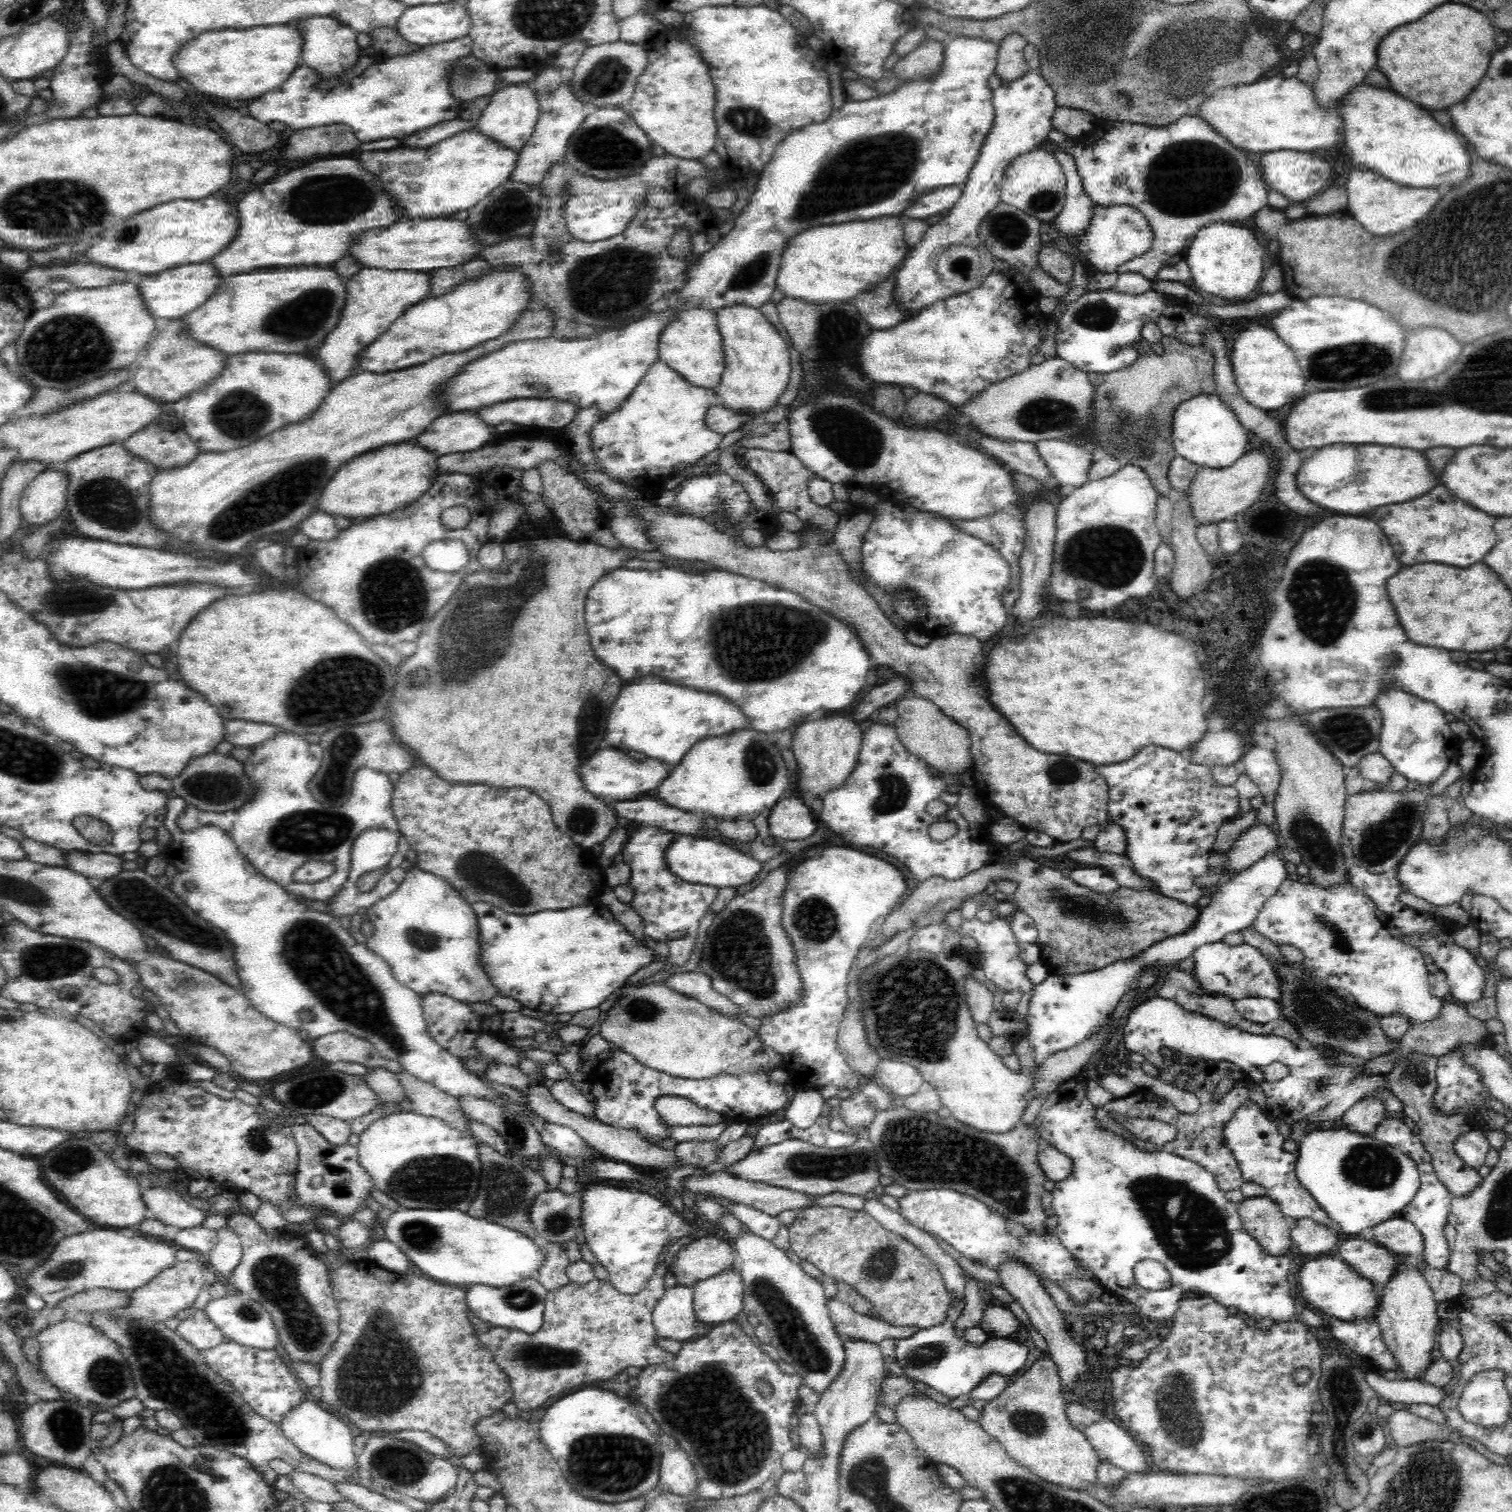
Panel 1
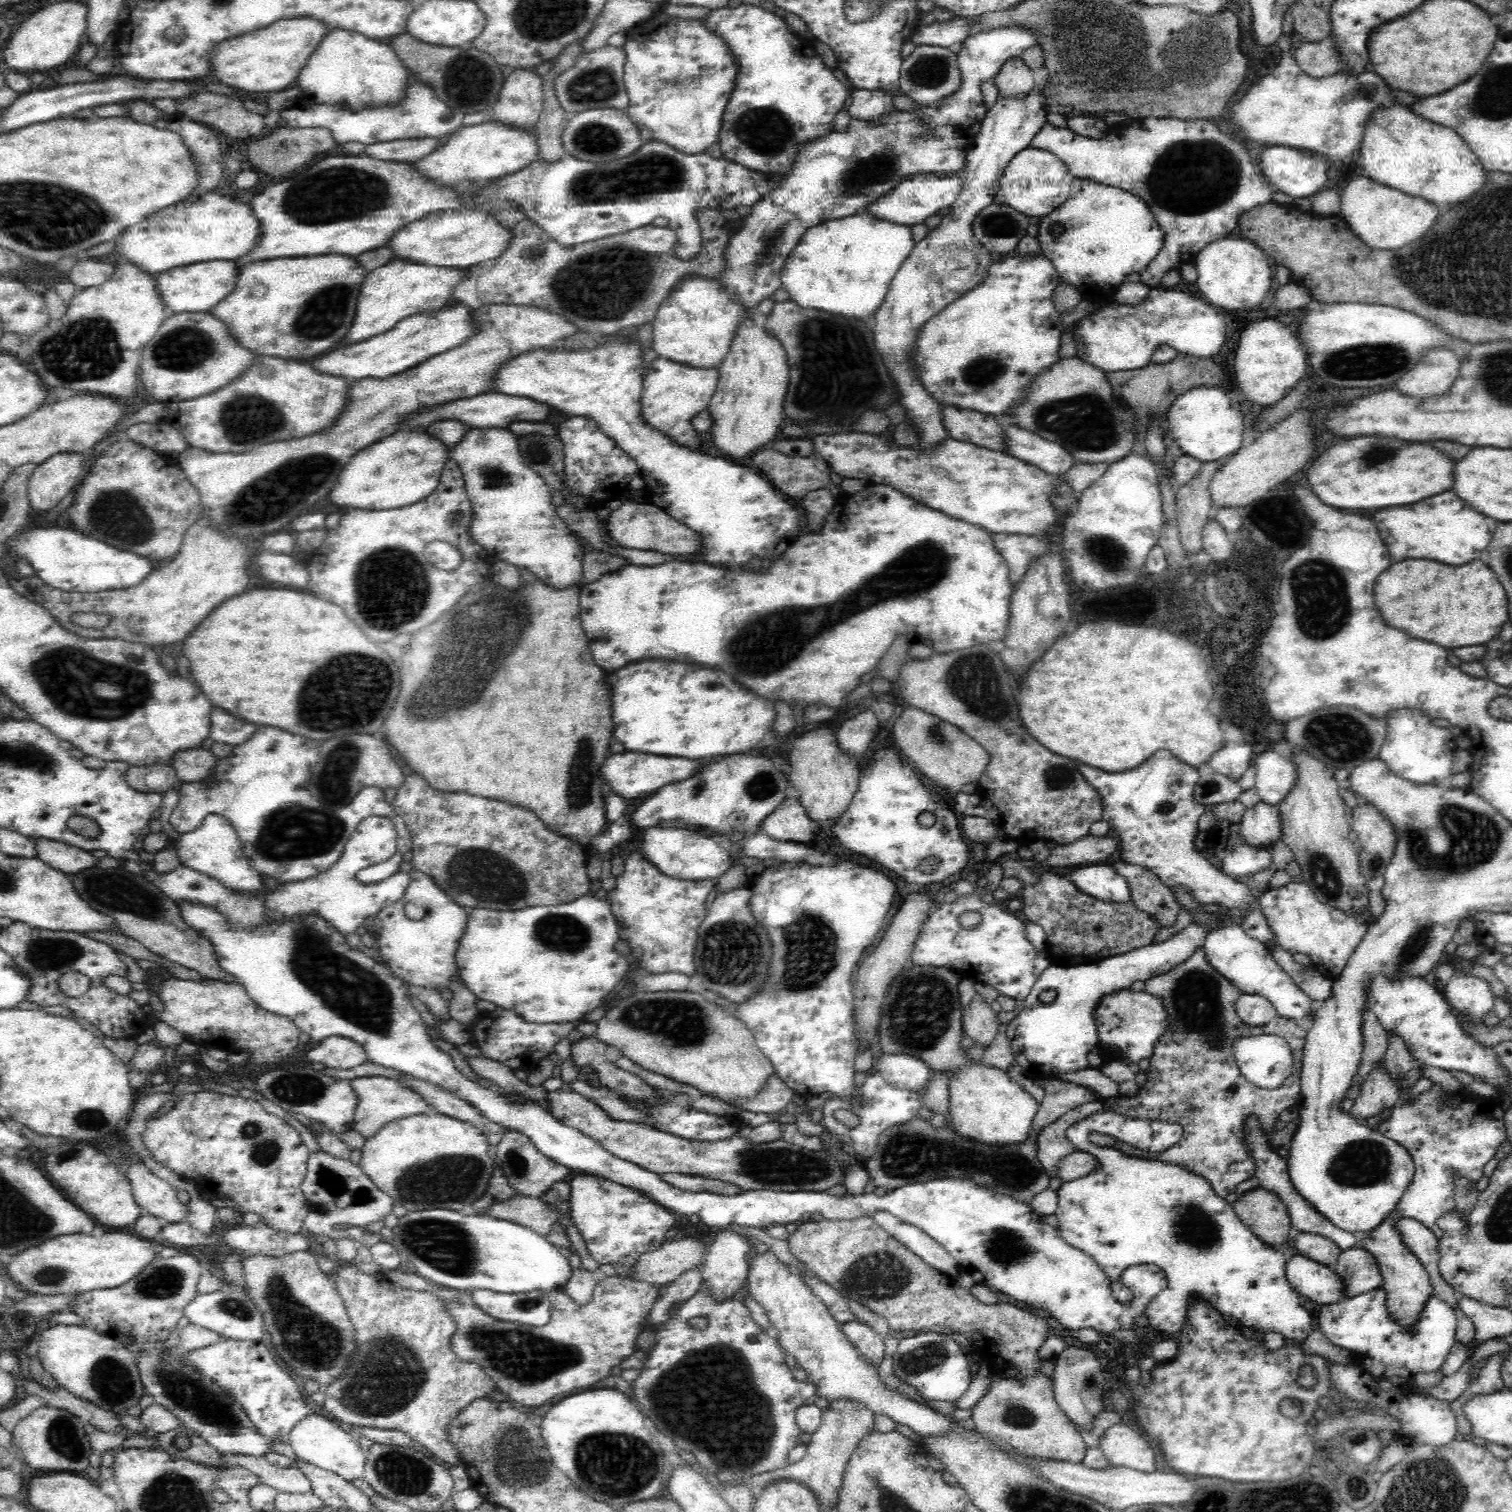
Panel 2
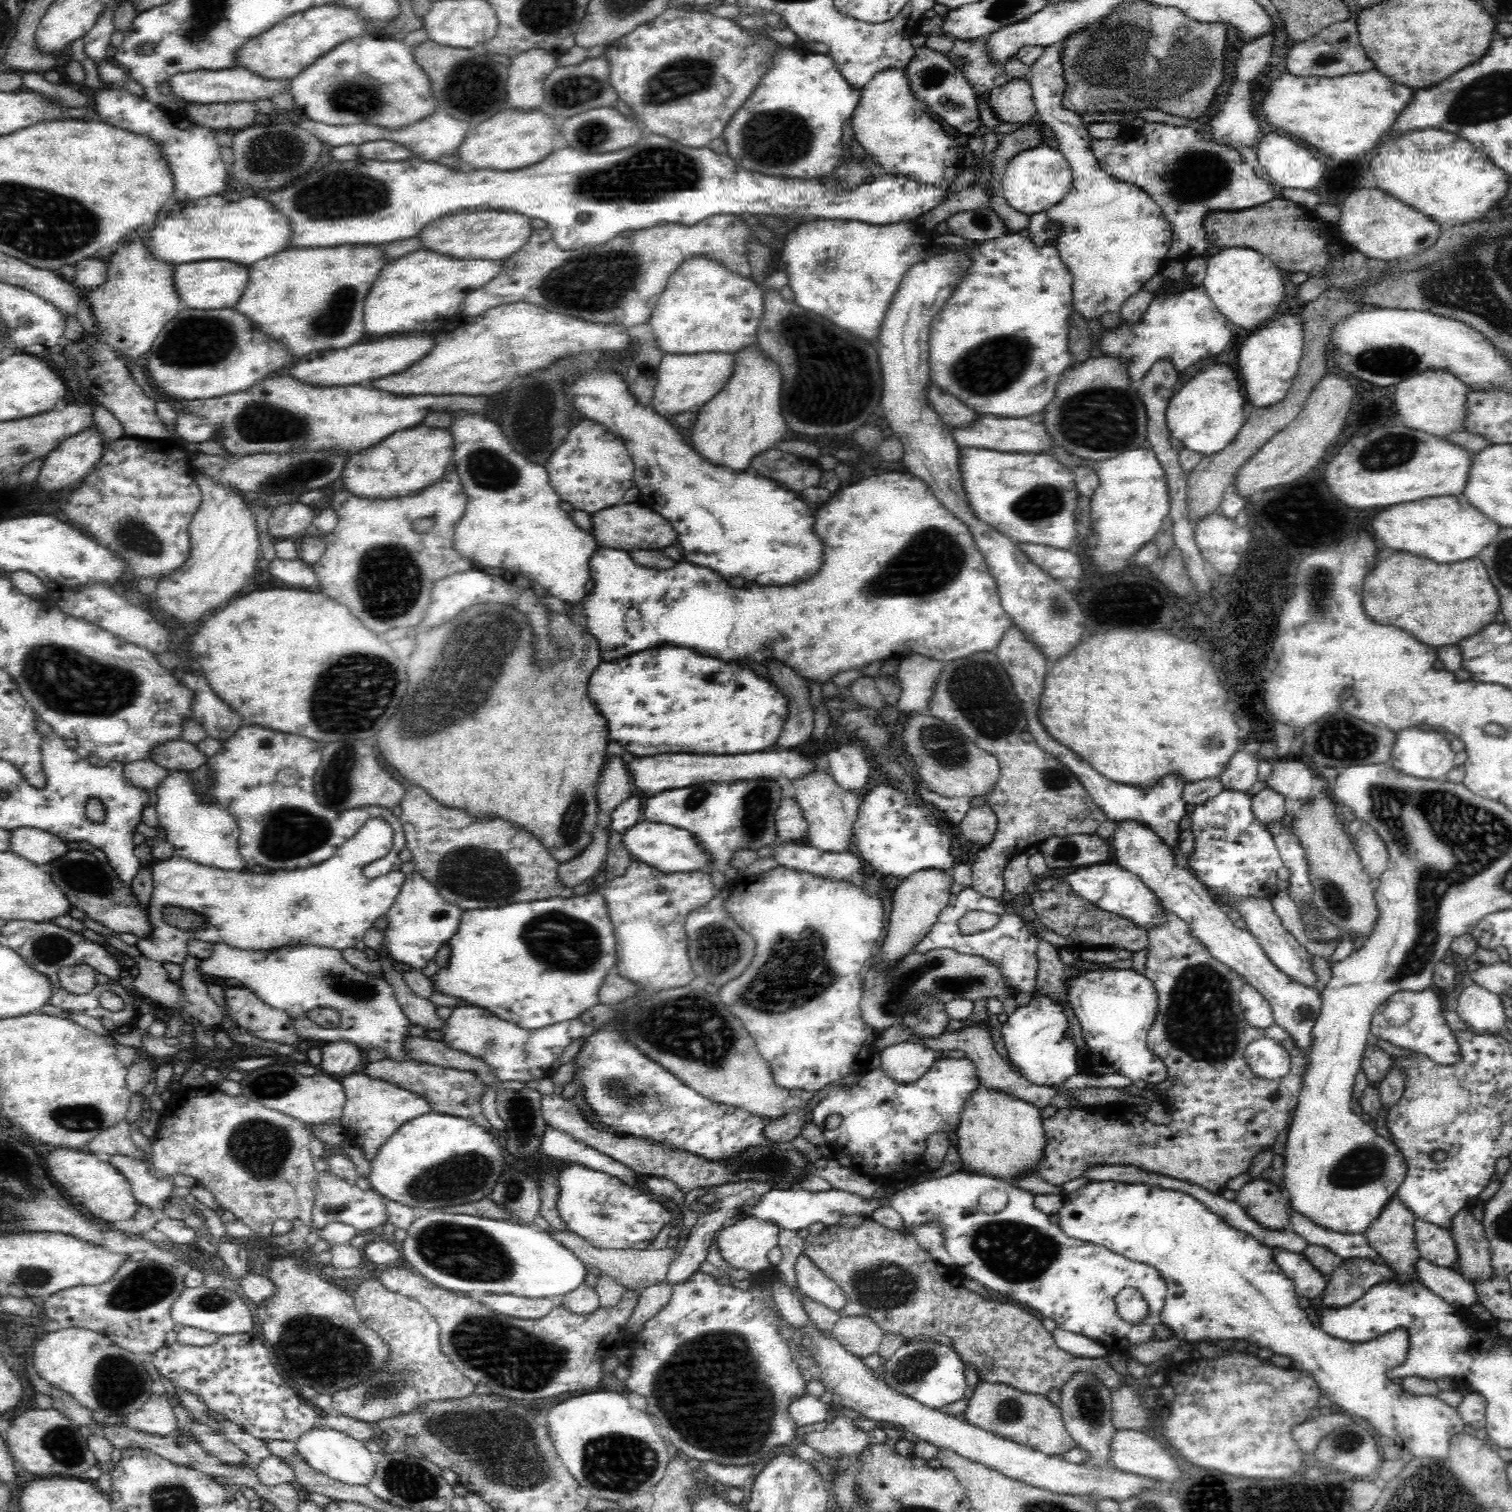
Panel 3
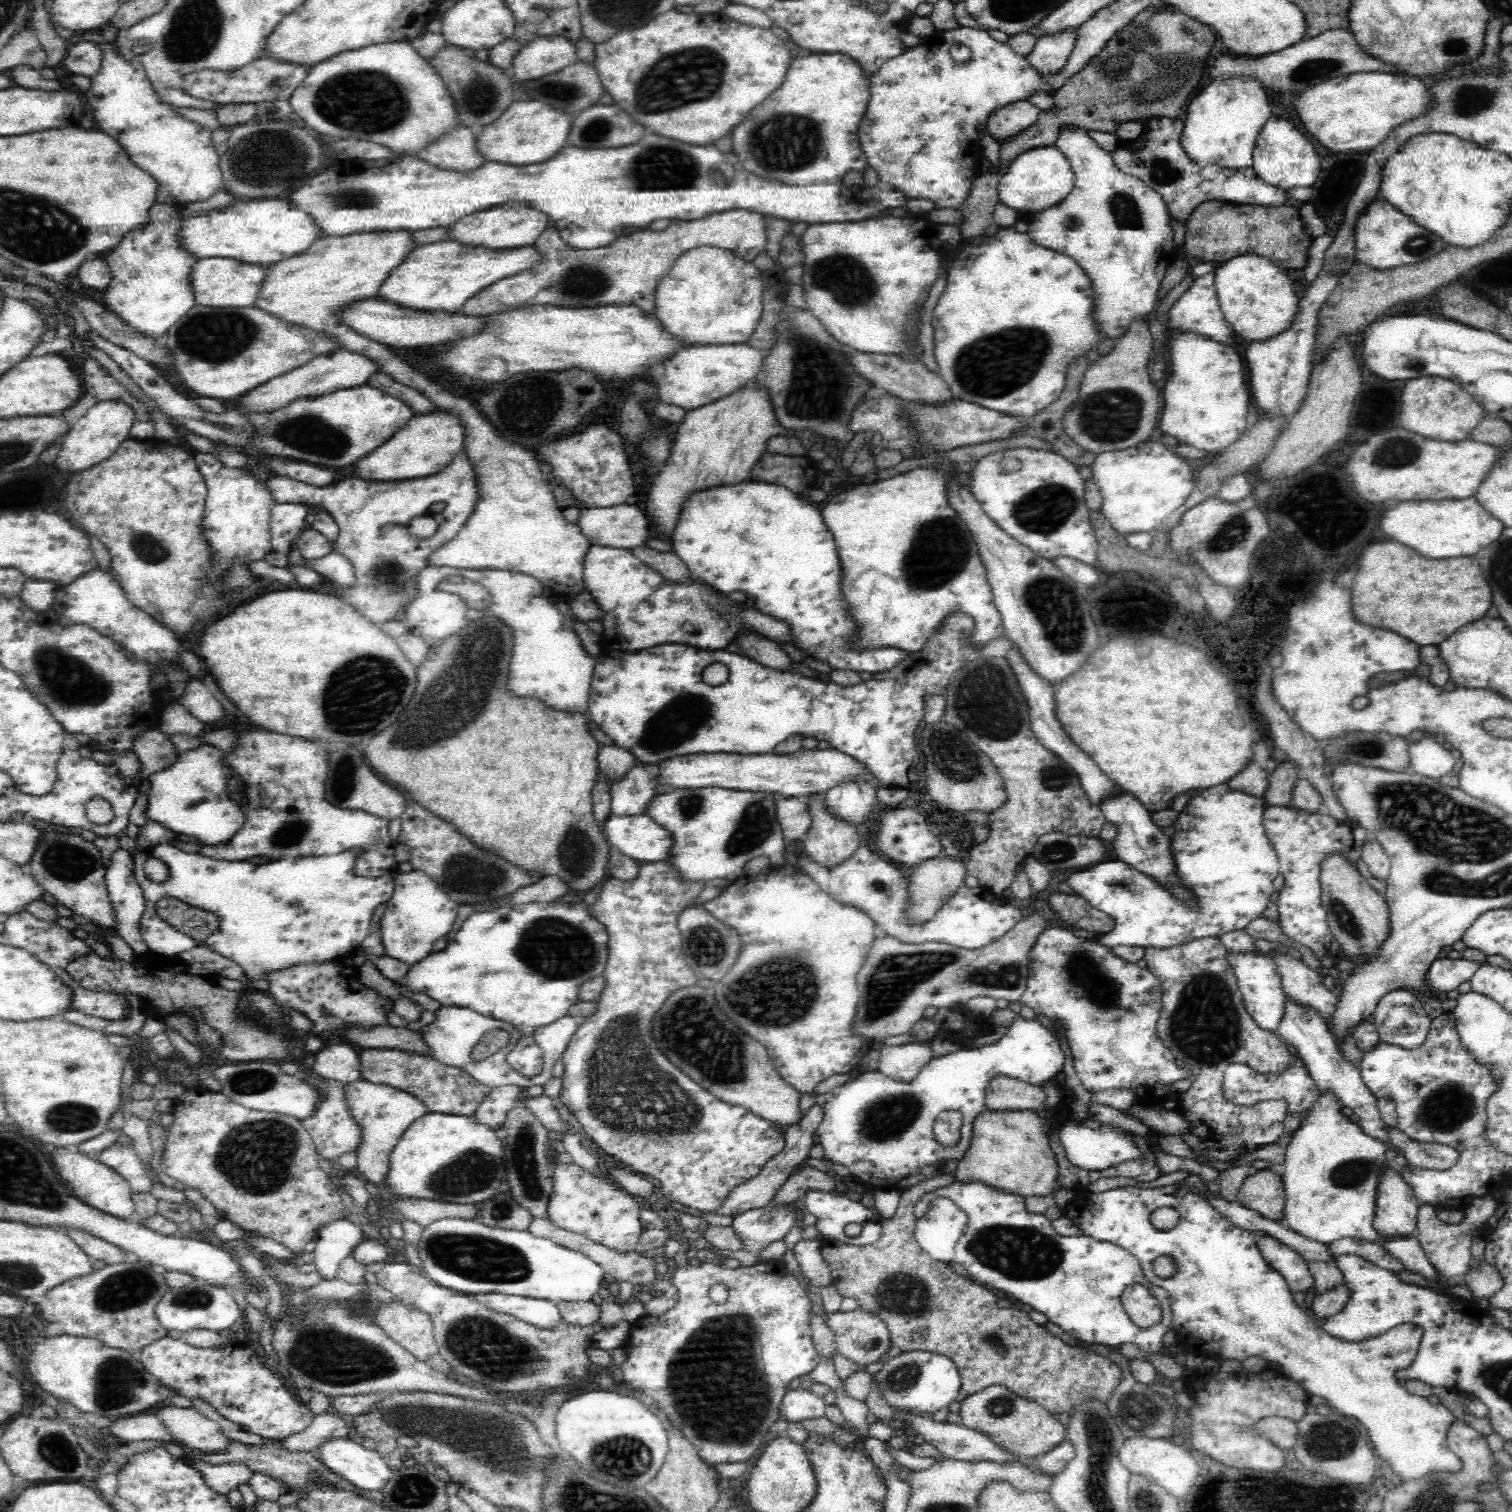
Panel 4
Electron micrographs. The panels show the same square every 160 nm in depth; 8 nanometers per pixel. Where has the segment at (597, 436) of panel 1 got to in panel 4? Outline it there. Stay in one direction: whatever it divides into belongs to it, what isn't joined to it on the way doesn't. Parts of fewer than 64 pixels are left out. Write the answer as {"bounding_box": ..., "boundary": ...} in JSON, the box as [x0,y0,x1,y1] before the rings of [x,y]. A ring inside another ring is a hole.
{"bounding_box":[657,342,766,411],"boundary":[[[746,342],[727,345],[697,345],[684,347],[672,358],[665,360],[664,374],[657,382],[657,398],[666,404],[685,411],[700,408],[724,398],[741,387],[752,385],[752,380],[761,371],[766,352]]]}

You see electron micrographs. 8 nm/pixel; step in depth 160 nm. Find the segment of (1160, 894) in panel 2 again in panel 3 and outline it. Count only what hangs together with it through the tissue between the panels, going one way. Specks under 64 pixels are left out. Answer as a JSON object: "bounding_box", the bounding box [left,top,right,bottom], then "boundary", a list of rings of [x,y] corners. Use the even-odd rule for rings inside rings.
{"bounding_box":[1036,910,1305,1193],"boundary":[[[1162,910],[1161,916],[1162,922],[1157,924],[1156,927],[1149,927],[1147,930],[1149,942],[1147,945],[1148,953],[1146,954],[1146,970],[1143,974],[1144,977],[1152,981],[1159,997],[1158,1011],[1147,1034],[1148,1048],[1152,1051],[1152,1054],[1161,1058],[1161,1061],[1165,1065],[1165,1069],[1168,1070],[1168,1074],[1178,1078],[1176,1086],[1166,1094],[1166,1098],[1164,1098],[1164,1102],[1162,1103],[1166,1104],[1165,1108],[1172,1116],[1172,1124],[1170,1124],[1170,1126],[1150,1126],[1150,1121],[1144,1120],[1145,1116],[1126,1116],[1128,1108],[1122,1104],[1116,1104],[1115,1106],[1095,1105],[1085,1106],[1084,1108],[1074,1107],[1058,1109],[1053,1116],[1044,1119],[1043,1125],[1046,1143],[1042,1151],[1041,1162],[1037,1163],[1036,1170],[1046,1182],[1052,1183],[1053,1185],[1062,1187],[1066,1182],[1070,1182],[1070,1180],[1074,1180],[1074,1178],[1080,1178],[1084,1173],[1087,1173],[1087,1170],[1092,1165],[1122,1165],[1136,1167],[1148,1171],[1149,1173],[1161,1174],[1181,1181],[1191,1182],[1193,1185],[1198,1185],[1206,1190],[1212,1190],[1214,1193],[1218,1193],[1227,1189],[1225,1184],[1230,1178],[1236,1178],[1236,1176],[1242,1174],[1242,1172],[1246,1173],[1251,1166],[1252,1158],[1260,1154],[1260,1152],[1271,1149],[1274,1142],[1276,1142],[1276,1138],[1278,1138],[1278,1134],[1288,1129],[1290,1123],[1290,1110],[1296,1108],[1301,1091],[1301,1080],[1304,1078],[1305,1074],[1305,1054],[1295,1045],[1295,1041],[1291,1038],[1291,1035],[1286,1033],[1284,1029],[1280,1029],[1276,1023],[1270,1025],[1264,1032],[1260,1032],[1260,1030],[1256,1030],[1256,1028],[1250,1026],[1244,1017],[1244,1010],[1240,1005],[1240,993],[1245,984],[1244,979],[1237,973],[1233,973],[1231,969],[1228,969],[1228,966],[1221,965],[1219,961],[1216,961],[1216,958],[1212,957],[1208,948],[1200,943],[1200,940],[1192,933],[1187,922],[1184,922],[1180,917],[1177,917],[1176,914],[1168,910]],[[1259,1038],[1274,1039],[1274,1041],[1279,1043],[1280,1046],[1283,1046],[1284,1049],[1290,1053],[1290,1071],[1279,1081],[1265,1081],[1261,1077],[1257,1077],[1252,1073],[1252,1069],[1247,1066],[1244,1060],[1243,1054],[1245,1053],[1245,1048],[1250,1045],[1251,1042]],[[1244,1108],[1250,1108],[1252,1114],[1248,1116],[1248,1120],[1240,1122],[1240,1120],[1236,1118],[1236,1112],[1238,1112],[1238,1110],[1244,1110]]]}

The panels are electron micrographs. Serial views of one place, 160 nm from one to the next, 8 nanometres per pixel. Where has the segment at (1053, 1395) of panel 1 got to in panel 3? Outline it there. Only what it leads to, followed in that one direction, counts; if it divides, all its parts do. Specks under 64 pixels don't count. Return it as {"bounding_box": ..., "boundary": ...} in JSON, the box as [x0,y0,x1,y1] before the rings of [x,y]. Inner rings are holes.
{"bounding_box":[964,1380,1077,1455],"boundary":[[[979,1380],[972,1397],[967,1401],[964,1415],[966,1415],[965,1422],[981,1430],[1028,1446],[1044,1455],[1062,1455],[1077,1447],[1066,1431],[1061,1409],[1054,1407],[1049,1399],[1041,1394],[1028,1394],[1008,1385]]]}

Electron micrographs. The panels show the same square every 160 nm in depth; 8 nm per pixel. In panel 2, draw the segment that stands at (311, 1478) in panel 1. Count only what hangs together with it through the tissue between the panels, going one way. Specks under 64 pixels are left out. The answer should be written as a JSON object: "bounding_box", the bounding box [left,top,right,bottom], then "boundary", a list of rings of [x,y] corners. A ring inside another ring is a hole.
{"bounding_box":[224,1455,311,1494],"boundary":[[[224,1455],[226,1460],[239,1464],[247,1471],[252,1471],[259,1478],[259,1483],[270,1486],[278,1493],[306,1494],[311,1492],[306,1475],[292,1466],[281,1469],[268,1462],[266,1457],[249,1457],[248,1455]]]}

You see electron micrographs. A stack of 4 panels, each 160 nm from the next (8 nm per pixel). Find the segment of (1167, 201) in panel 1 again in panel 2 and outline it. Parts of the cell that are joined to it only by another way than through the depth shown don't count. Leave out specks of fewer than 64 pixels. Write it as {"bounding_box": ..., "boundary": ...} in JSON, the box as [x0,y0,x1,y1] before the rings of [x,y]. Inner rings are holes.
{"bounding_box":[1029,117,1274,288],"boundary":[[[1147,117],[1142,120],[1134,120],[1130,126],[1112,126],[1109,128],[1108,136],[1104,138],[1088,138],[1088,136],[1080,136],[1080,134],[1076,134],[1074,130],[1070,130],[1067,126],[1066,128],[1063,128],[1046,122],[1040,127],[1040,130],[1034,134],[1032,140],[1030,140],[1029,146],[1040,150],[1047,150],[1048,152],[1054,153],[1057,157],[1060,157],[1060,160],[1068,167],[1069,173],[1075,178],[1084,178],[1085,180],[1099,182],[1101,185],[1107,184],[1108,186],[1114,186],[1120,190],[1131,192],[1133,196],[1138,196],[1147,204],[1150,212],[1154,213],[1154,218],[1158,221],[1158,224],[1164,233],[1164,244],[1160,249],[1160,254],[1158,254],[1152,262],[1149,262],[1149,265],[1145,267],[1143,271],[1138,273],[1141,276],[1142,283],[1145,283],[1149,287],[1156,288],[1162,282],[1163,276],[1168,270],[1179,269],[1186,262],[1193,262],[1205,246],[1208,246],[1209,243],[1214,242],[1217,239],[1224,238],[1226,233],[1233,232],[1236,229],[1236,222],[1238,222],[1240,214],[1244,214],[1247,210],[1250,210],[1255,206],[1263,205],[1264,203],[1272,201],[1272,192],[1274,192],[1274,190],[1270,190],[1270,188],[1273,187],[1264,176],[1262,176],[1259,167],[1256,166],[1256,164],[1252,164],[1248,152],[1246,152],[1240,144],[1232,142],[1232,137],[1224,136],[1224,134],[1226,134],[1226,132],[1224,132],[1222,128],[1218,129],[1213,120],[1207,121],[1204,119],[1192,120]]]}

